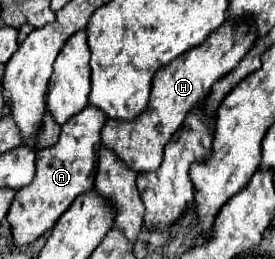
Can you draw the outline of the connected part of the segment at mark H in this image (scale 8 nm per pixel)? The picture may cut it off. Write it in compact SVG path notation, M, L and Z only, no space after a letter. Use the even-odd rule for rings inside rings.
M226 21L222 29L216 29L216 33L212 33L212 37L204 41L204 45L190 49L188 53L184 53L184 57L174 59L166 69L160 69L156 73L148 109L138 121L106 121L102 129L102 147L114 151L132 171L156 171L162 163L164 145L182 127L186 115L204 103L212 85L218 79L226 77L240 63L240 59L252 49L254 41L254 29L248 23Z

